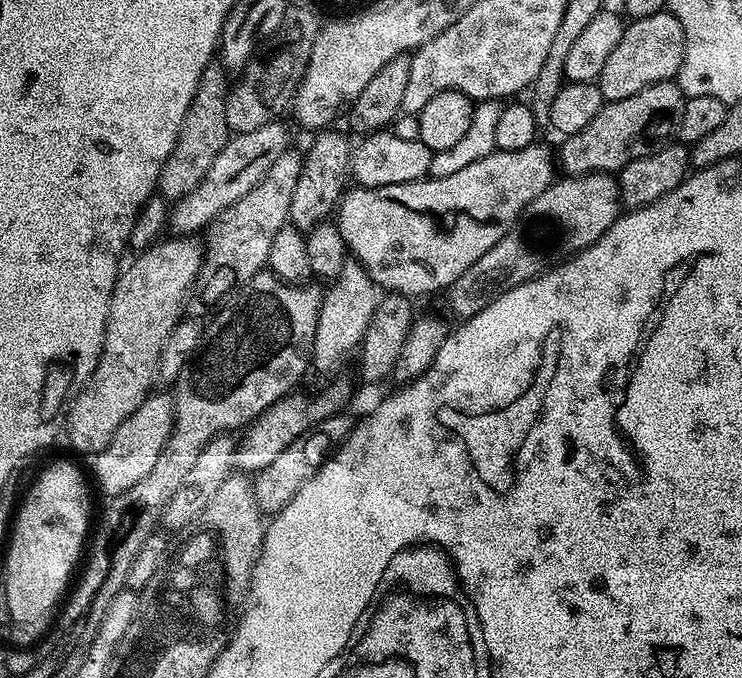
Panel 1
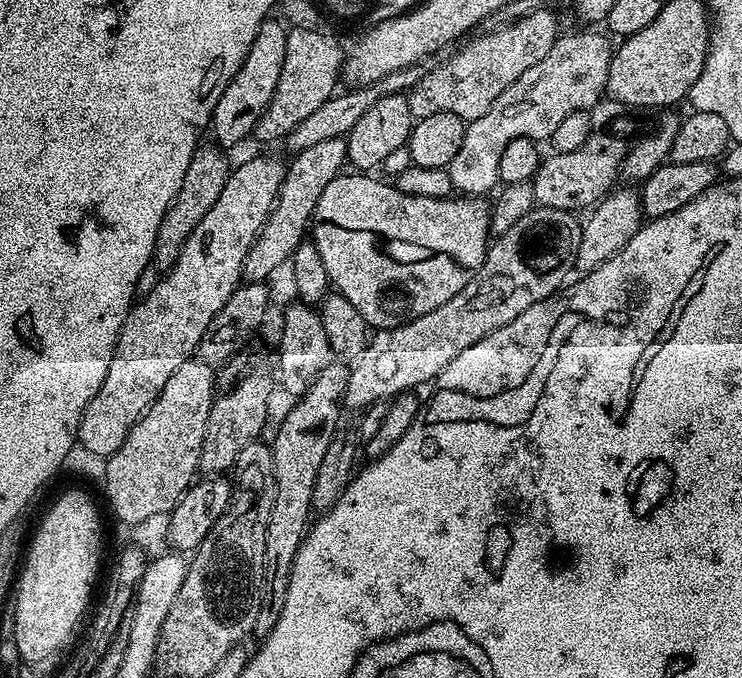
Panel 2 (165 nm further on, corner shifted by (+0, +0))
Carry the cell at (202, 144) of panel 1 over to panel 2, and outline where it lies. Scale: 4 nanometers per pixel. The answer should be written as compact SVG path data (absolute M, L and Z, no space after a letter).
M197 147L195 154L190 158L190 166L186 166L186 178L182 178L182 186L178 186L178 194L174 194L174 202L166 210L162 218L162 226L158 226L158 238L154 238L154 254L152 264L167 270L174 266L186 238L194 234L194 226L210 214L210 206L218 202L218 194L222 194L222 186L226 186L230 175L230 163L219 147Z

